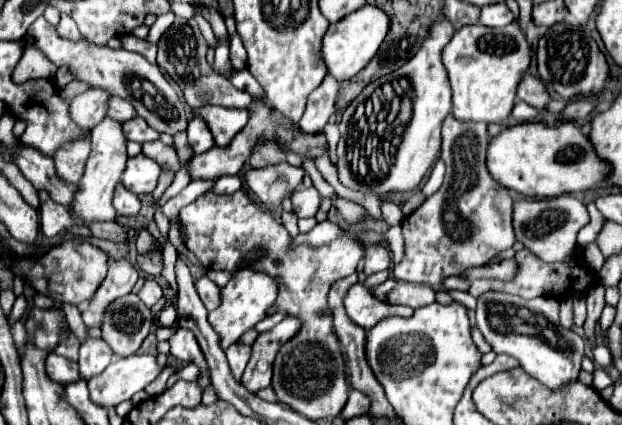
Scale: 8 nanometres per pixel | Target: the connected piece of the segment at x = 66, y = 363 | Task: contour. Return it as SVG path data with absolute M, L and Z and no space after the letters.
M55 352L47 354L45 370L47 370L47 376L55 382L75 382L75 380L79 380L77 364L63 358L63 356L57 356Z

